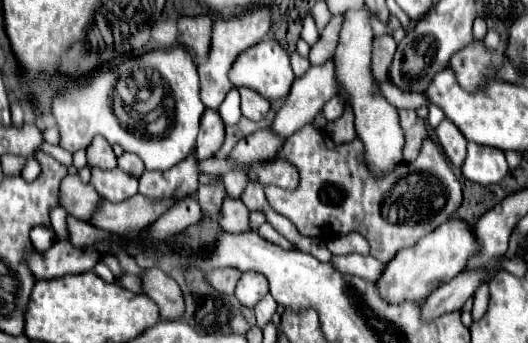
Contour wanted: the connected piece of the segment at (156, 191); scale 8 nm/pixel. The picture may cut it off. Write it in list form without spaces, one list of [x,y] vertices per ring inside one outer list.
[[[189,154],[183,162],[165,172],[145,170],[139,178],[139,192],[149,198],[165,198],[175,194],[187,196],[197,190],[199,176],[199,160],[195,158],[195,154]]]

